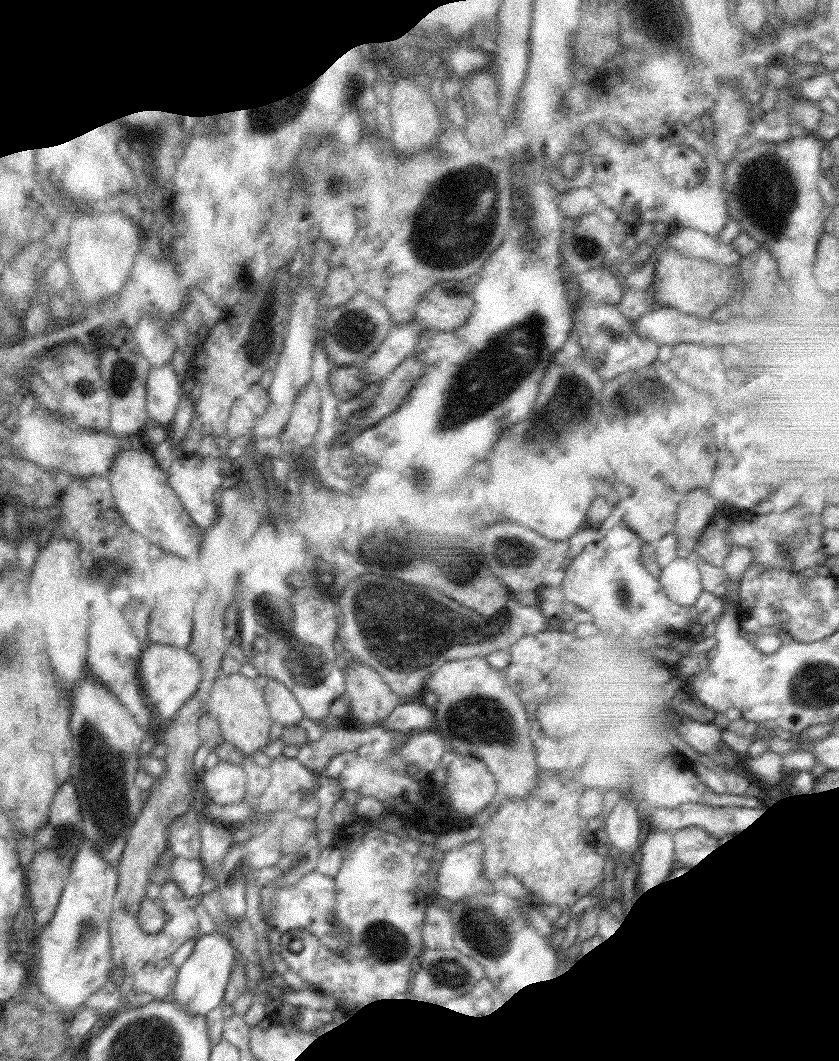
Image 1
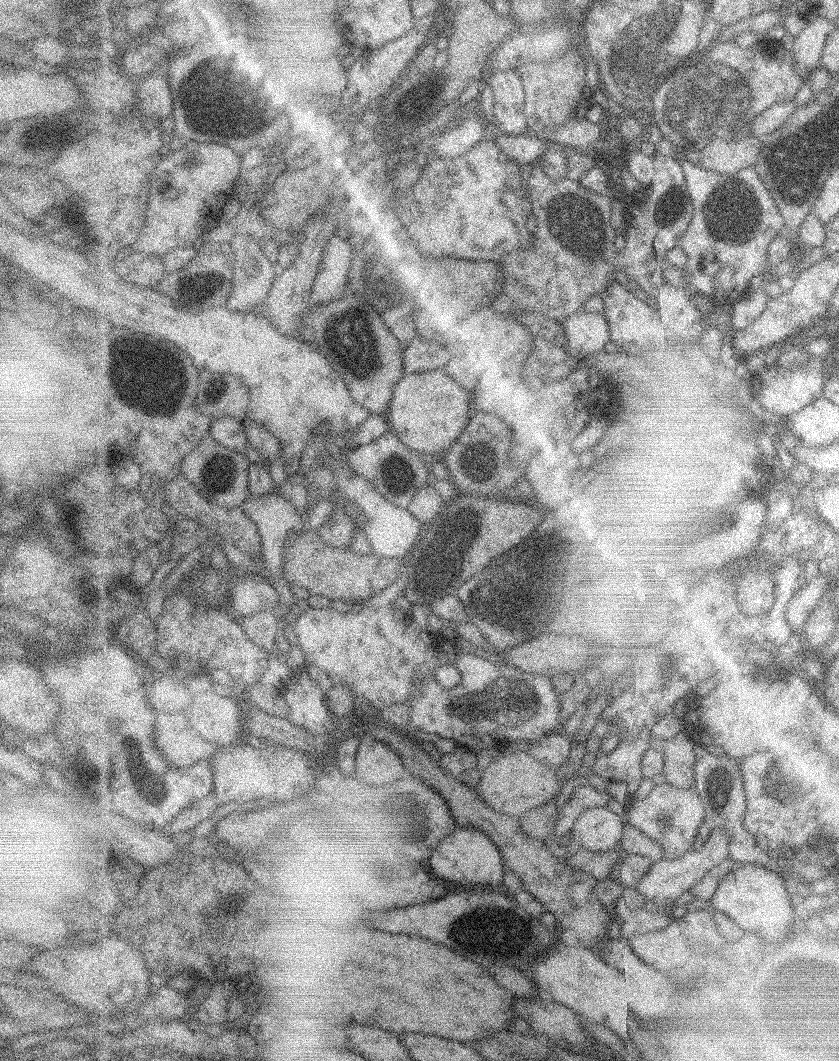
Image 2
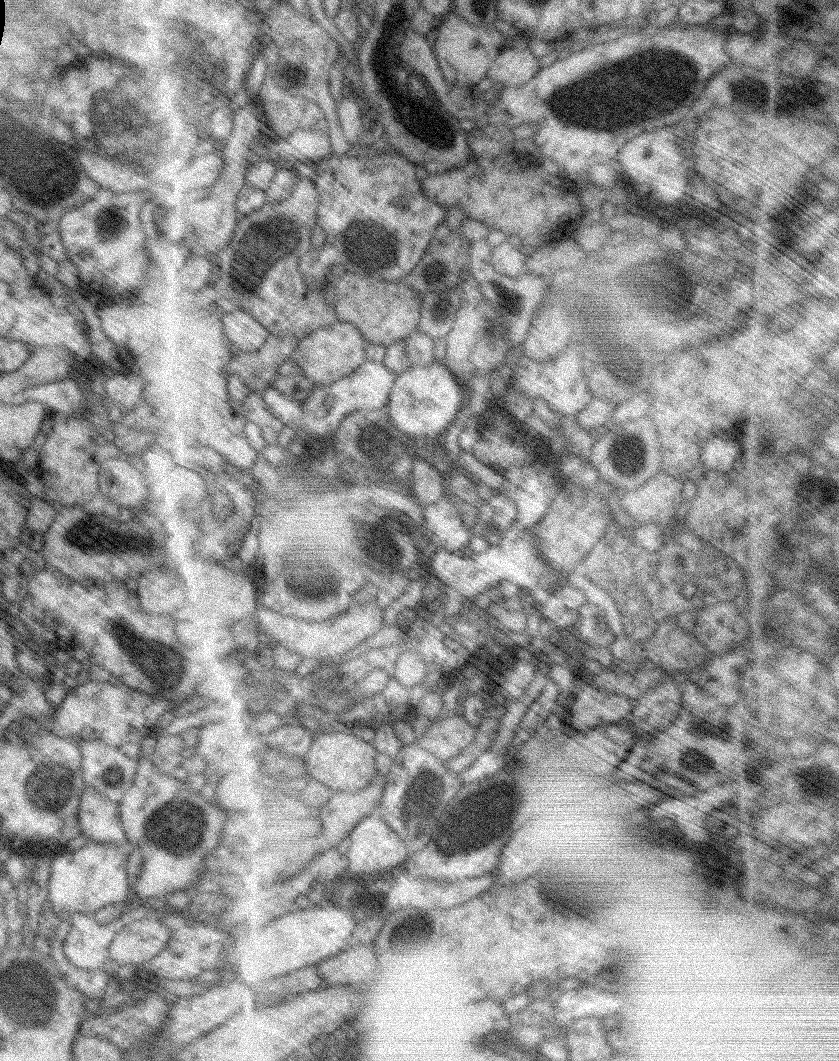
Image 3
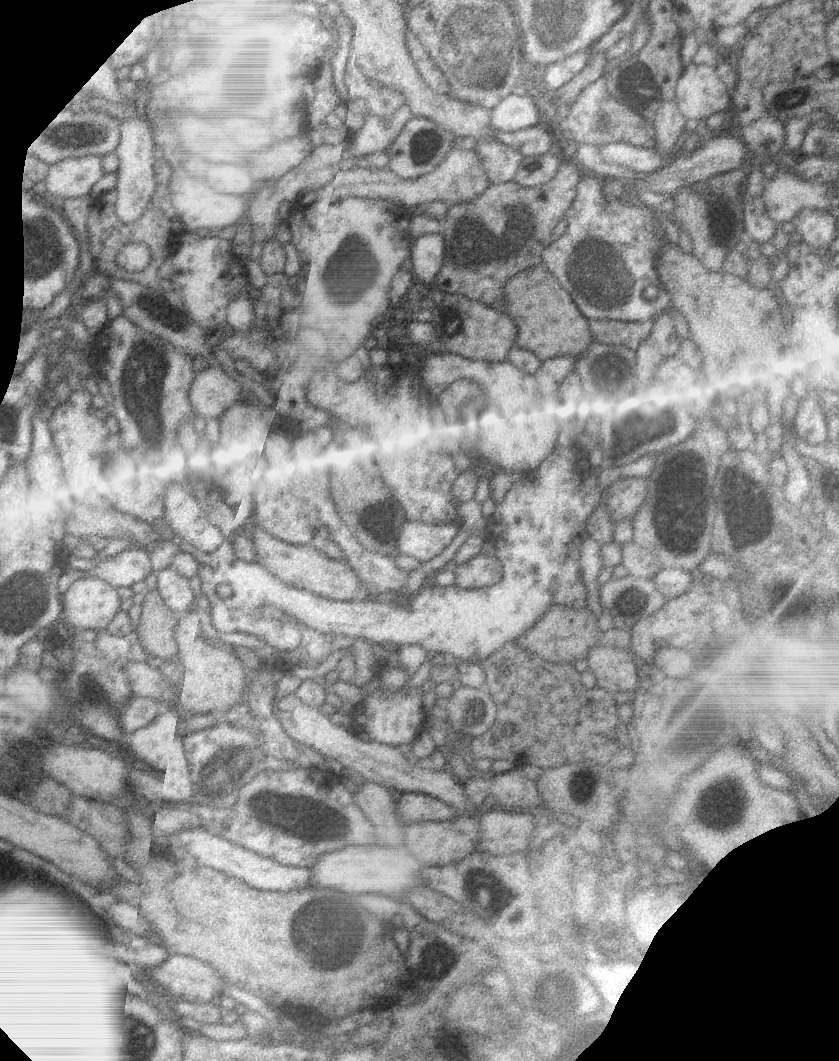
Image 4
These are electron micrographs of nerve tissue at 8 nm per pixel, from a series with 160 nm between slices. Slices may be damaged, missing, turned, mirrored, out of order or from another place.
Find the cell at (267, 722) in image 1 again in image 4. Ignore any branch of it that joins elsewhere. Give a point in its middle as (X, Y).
(204, 678)

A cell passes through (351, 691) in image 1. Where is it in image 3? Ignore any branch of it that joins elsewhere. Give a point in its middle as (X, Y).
(324, 640)

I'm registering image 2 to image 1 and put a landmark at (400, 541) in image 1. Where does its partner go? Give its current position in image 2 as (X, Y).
(429, 557)

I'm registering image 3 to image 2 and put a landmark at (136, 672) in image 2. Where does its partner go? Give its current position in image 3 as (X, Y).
(724, 669)

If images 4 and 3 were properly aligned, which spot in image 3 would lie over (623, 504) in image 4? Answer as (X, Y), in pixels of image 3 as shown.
(552, 373)

